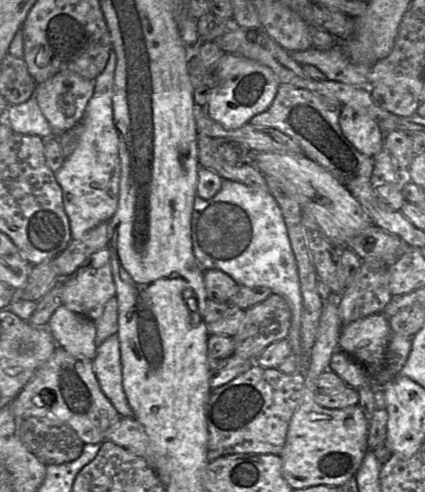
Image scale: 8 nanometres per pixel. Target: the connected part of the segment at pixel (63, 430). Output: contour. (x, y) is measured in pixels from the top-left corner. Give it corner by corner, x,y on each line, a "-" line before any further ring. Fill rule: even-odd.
51,416
19,420
18,431
25,447
45,465
74,461
85,445
70,426

